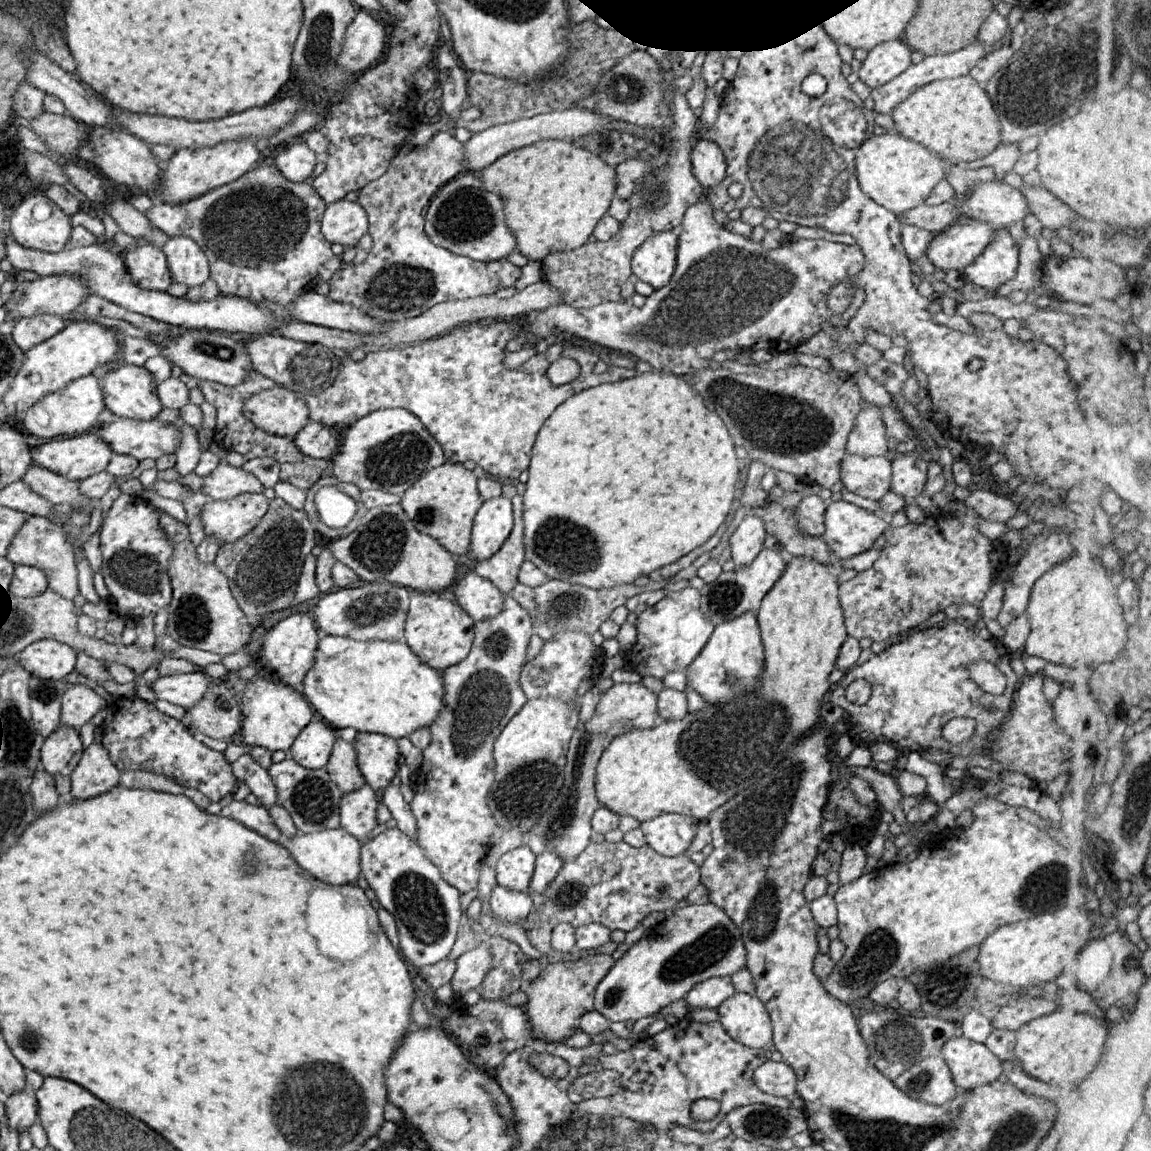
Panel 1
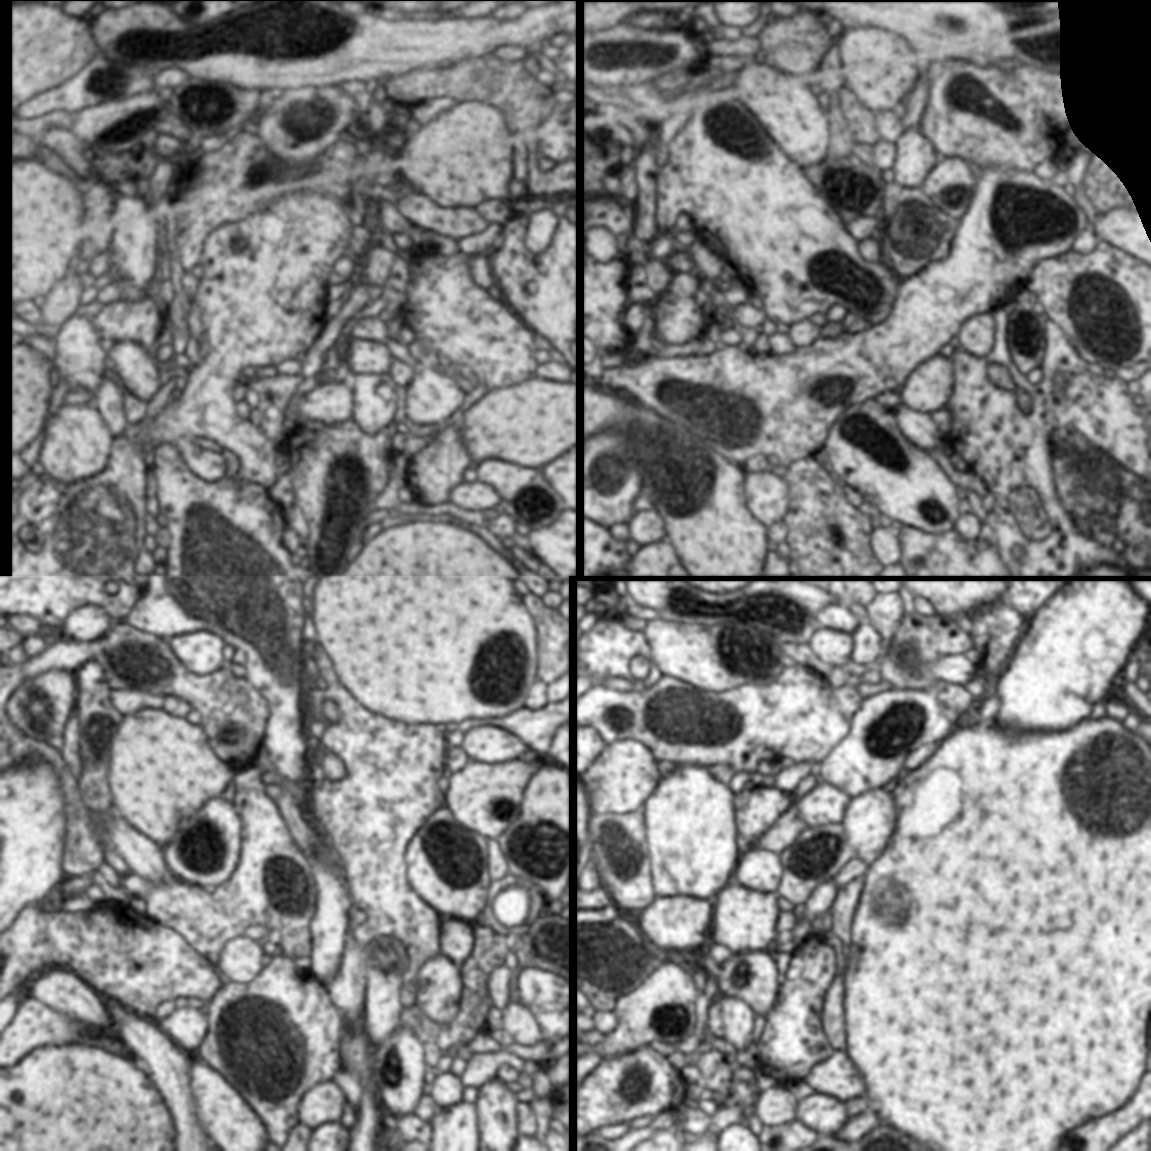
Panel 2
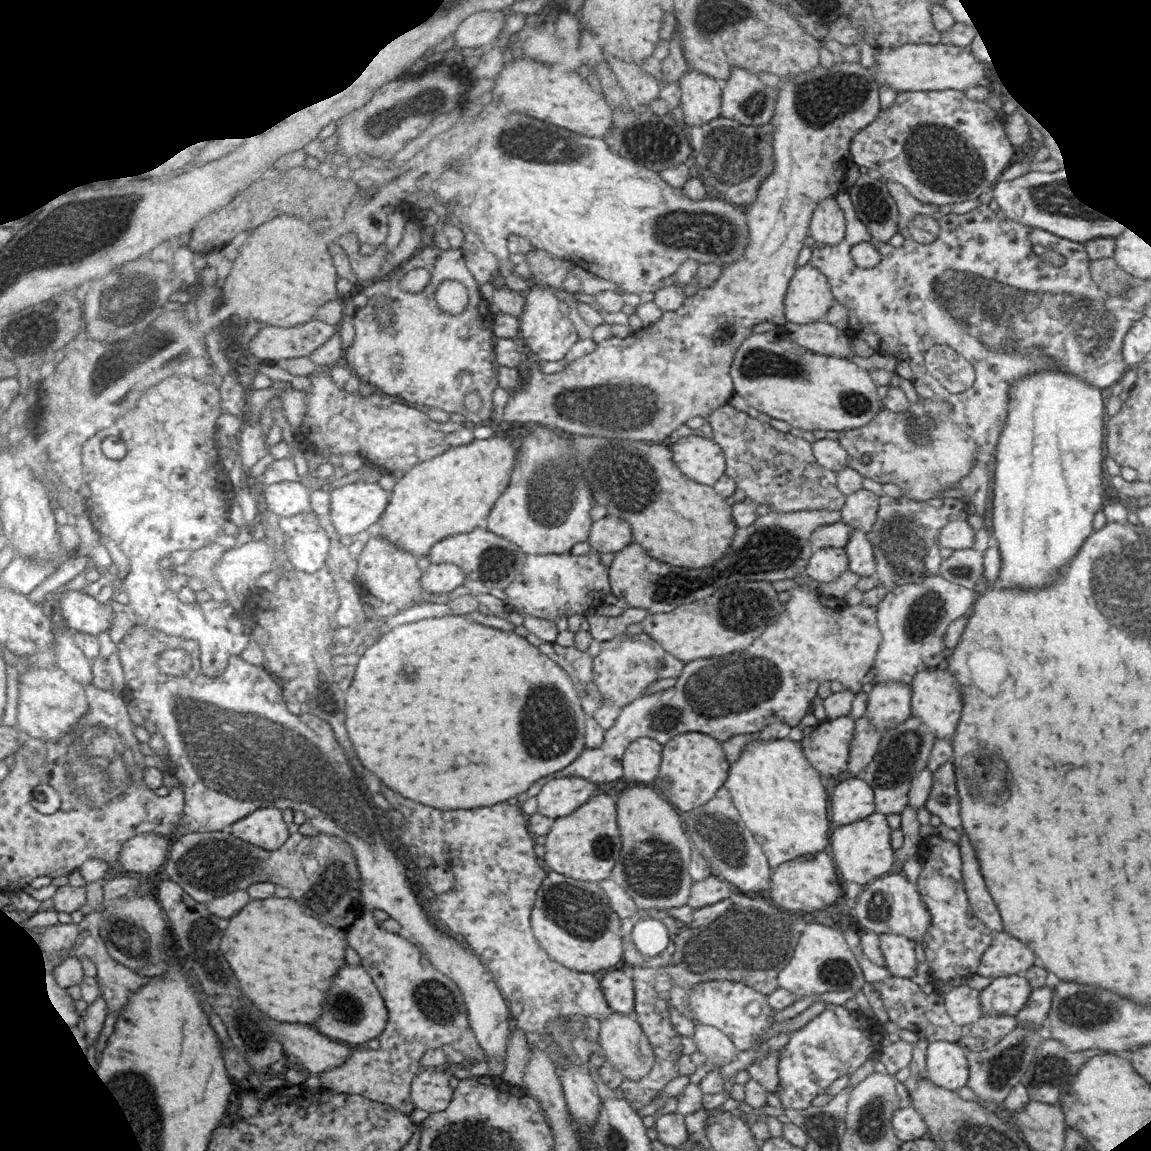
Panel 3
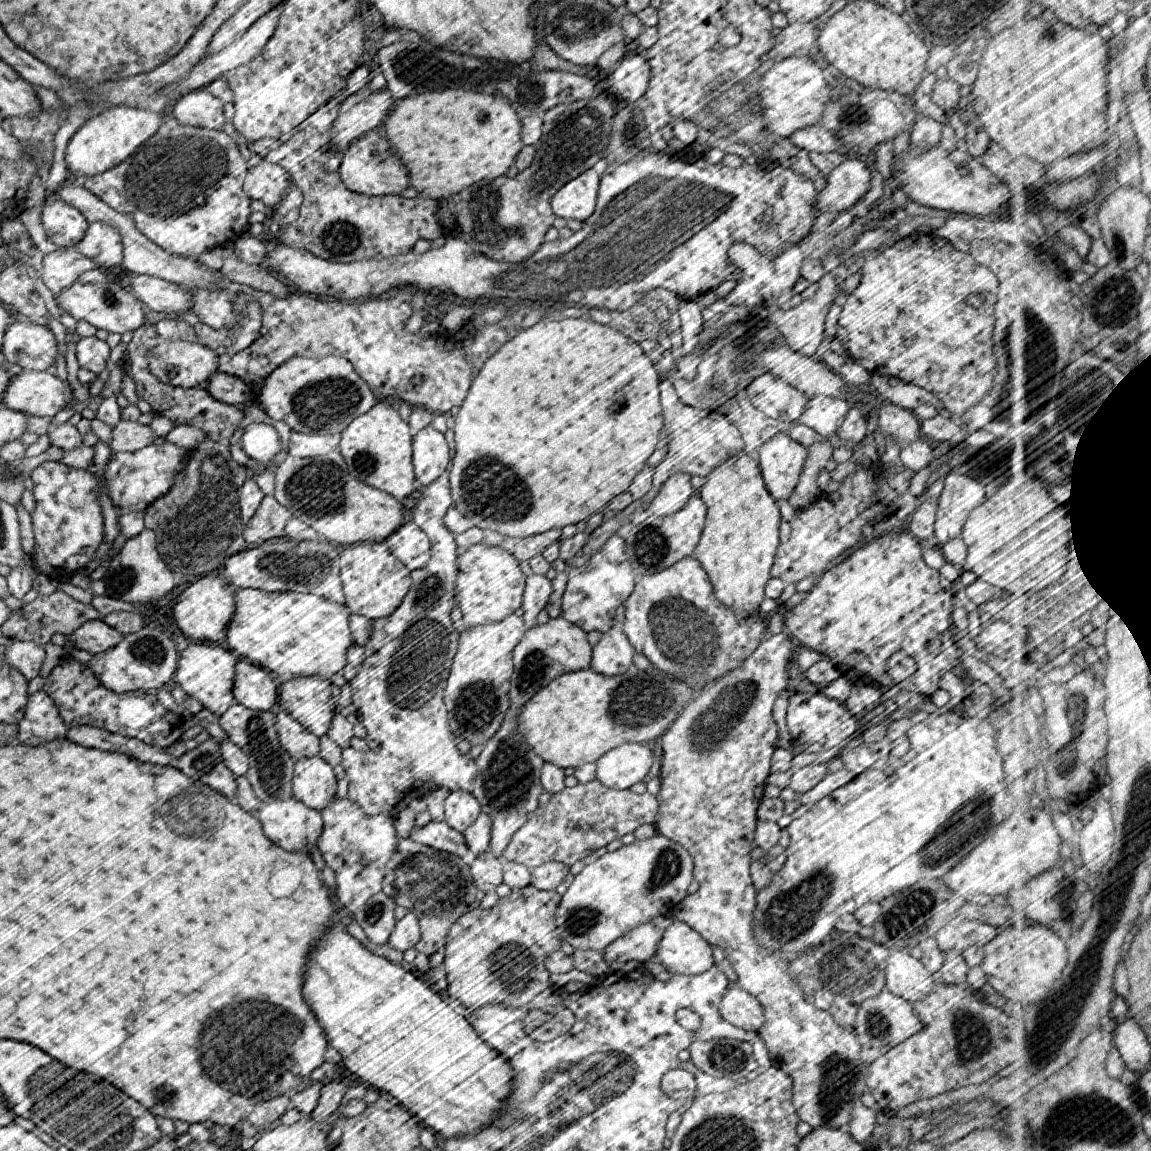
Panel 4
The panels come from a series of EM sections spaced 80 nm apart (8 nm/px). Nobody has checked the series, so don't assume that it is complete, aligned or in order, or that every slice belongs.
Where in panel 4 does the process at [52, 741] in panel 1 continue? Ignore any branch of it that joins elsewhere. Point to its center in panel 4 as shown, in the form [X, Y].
[8, 694]

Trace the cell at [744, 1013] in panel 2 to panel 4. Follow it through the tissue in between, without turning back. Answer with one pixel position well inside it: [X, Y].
[97, 636]

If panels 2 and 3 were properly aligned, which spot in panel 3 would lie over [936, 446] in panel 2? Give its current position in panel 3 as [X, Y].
[838, 344]

